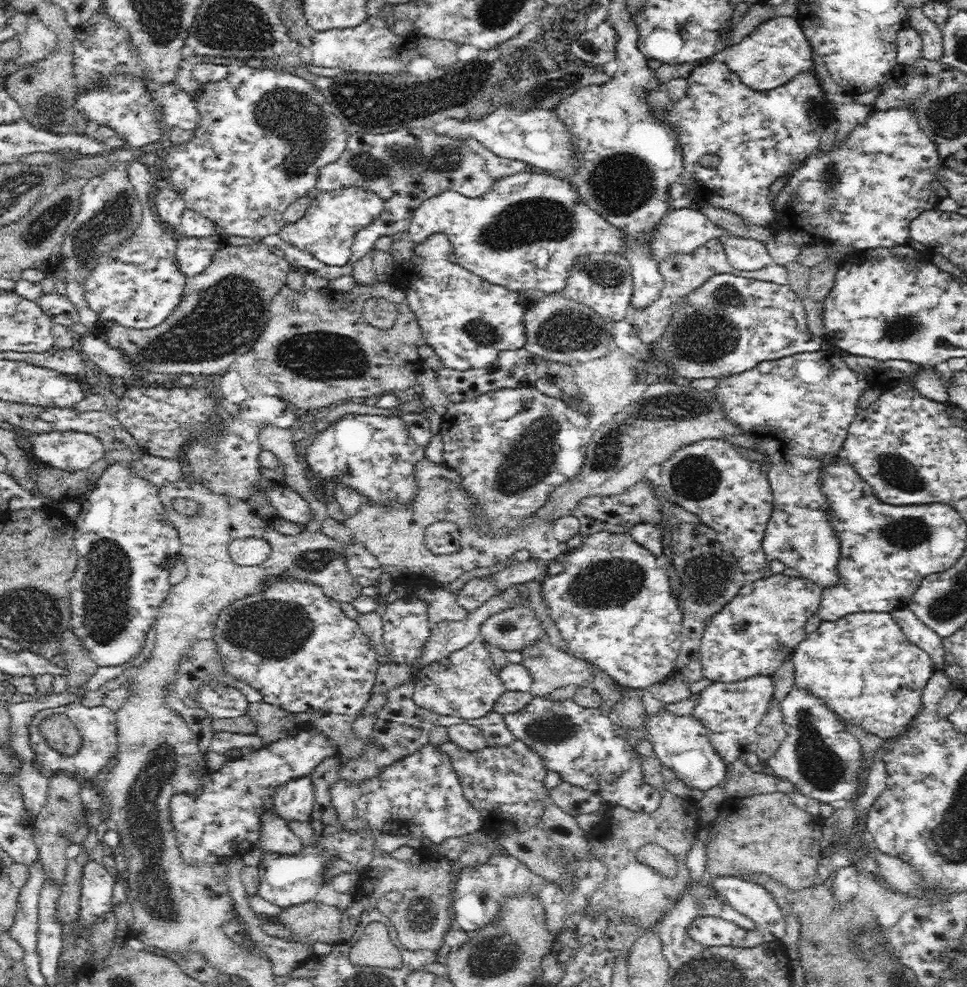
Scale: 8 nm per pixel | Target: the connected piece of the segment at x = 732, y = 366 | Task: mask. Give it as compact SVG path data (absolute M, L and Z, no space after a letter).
M720 273L713 274L688 296L658 348L675 375L692 381L735 376L756 368L763 360L821 350L822 343L810 333L803 300L788 284Z

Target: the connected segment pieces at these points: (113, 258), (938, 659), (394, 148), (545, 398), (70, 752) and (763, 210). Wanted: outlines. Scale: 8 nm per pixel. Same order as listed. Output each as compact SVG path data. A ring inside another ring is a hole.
M128 159L125 172L145 206L142 224L128 240L122 242L122 246L100 260L96 270L84 282L84 298L90 308L101 315L102 322L112 321L141 330L154 328L170 316L170 312L180 304L186 277L176 266L177 233L168 232L149 207L149 191L155 184L148 167L140 159Z
M909 606L893 610L892 616L902 627L906 638L931 658L934 670L943 670L945 666L943 638L938 636L933 628L918 620L918 617Z
M402 127L385 133L346 132L344 152L338 160L318 169L315 188L329 191L344 185L362 185L378 193L384 201L380 218L356 234L349 262L342 267L328 267L309 252L286 242L279 233L266 235L262 243L270 248L277 247L282 250L290 266L304 275L312 273L334 280L350 275L352 265L370 252L380 236L393 237L400 232L408 232L415 209L424 199L446 189L454 189L469 197L484 196L492 190L496 181L496 177L486 165L486 159L470 148L466 140L436 134L434 128Z
M535 387L502 388L470 400L449 401L448 406L446 406L446 412L444 412L441 417L439 435L441 436L444 448L444 463L460 475L463 487L473 496L476 505L481 508L483 518L485 518L485 521L489 524L490 532L494 536L506 536L506 534L512 534L514 530L518 530L518 528L522 526L522 522L524 522L528 516L534 515L546 502L547 496L550 496L554 487L565 483L567 480L573 479L574 476L578 476L578 474L582 472L582 466L586 464L588 455L587 449L594 432L592 426L590 426L590 420L588 419L589 414L584 408L578 411L573 410L564 402L563 398L554 398L554 396L550 396L549 393L543 394Z
M50 714L38 726L39 735L47 745L61 755L74 756L81 747L81 734L78 727L66 714Z
M720 56L694 66L685 81L685 95L677 101L671 101L670 106L654 110L651 114L659 122L667 124L677 136L683 154L683 169L678 175L678 181L693 200L691 208L700 210L710 204L734 212L745 225L767 227L774 218L768 188L778 177L788 175L794 164L802 162L811 152L818 150L825 126L834 119L819 78L815 71L804 69L776 88L755 91L748 88ZM704 154L718 156L718 166L702 167L700 158Z

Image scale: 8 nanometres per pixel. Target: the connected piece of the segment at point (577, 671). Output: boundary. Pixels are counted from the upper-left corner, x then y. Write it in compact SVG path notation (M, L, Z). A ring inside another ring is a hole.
M547 640L521 650L521 665L531 678L531 696L552 694L557 688L573 684L588 685L592 663L566 651L558 650Z

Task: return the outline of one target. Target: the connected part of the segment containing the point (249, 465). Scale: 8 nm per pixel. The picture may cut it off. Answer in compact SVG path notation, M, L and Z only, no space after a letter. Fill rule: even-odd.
M252 398L246 400L242 414L234 418L228 427L223 427L220 432L208 439L199 439L194 446L188 446L185 456L185 466L190 474L190 479L200 480L212 491L222 494L234 495L246 499L249 488L257 481L260 472L258 454L262 446L257 437L258 429L264 423L272 423L282 428L294 424L294 412L286 408L286 403L279 398Z

